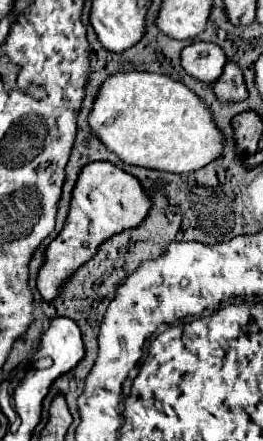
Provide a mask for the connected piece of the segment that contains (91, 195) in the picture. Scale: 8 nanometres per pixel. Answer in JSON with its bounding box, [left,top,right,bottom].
[37,162,151,300]

